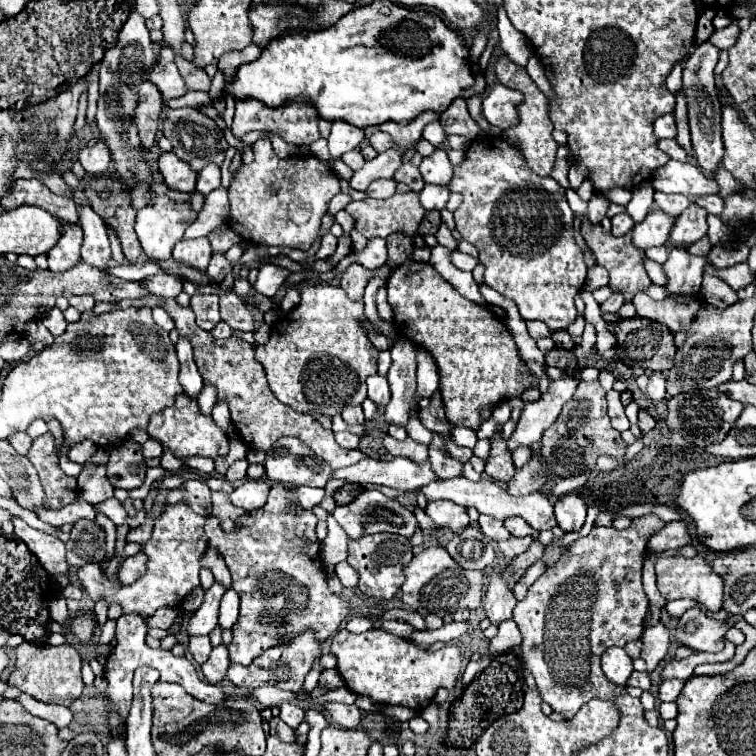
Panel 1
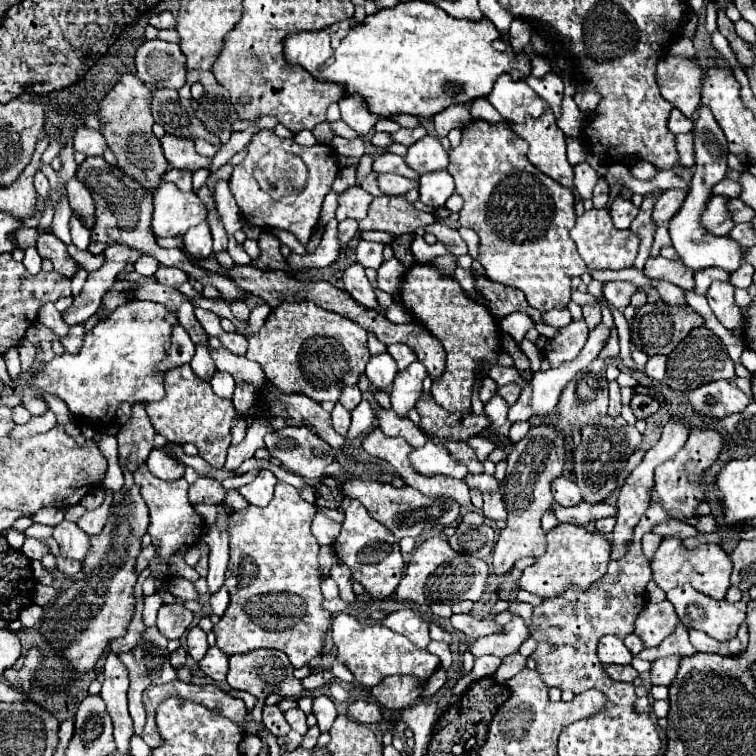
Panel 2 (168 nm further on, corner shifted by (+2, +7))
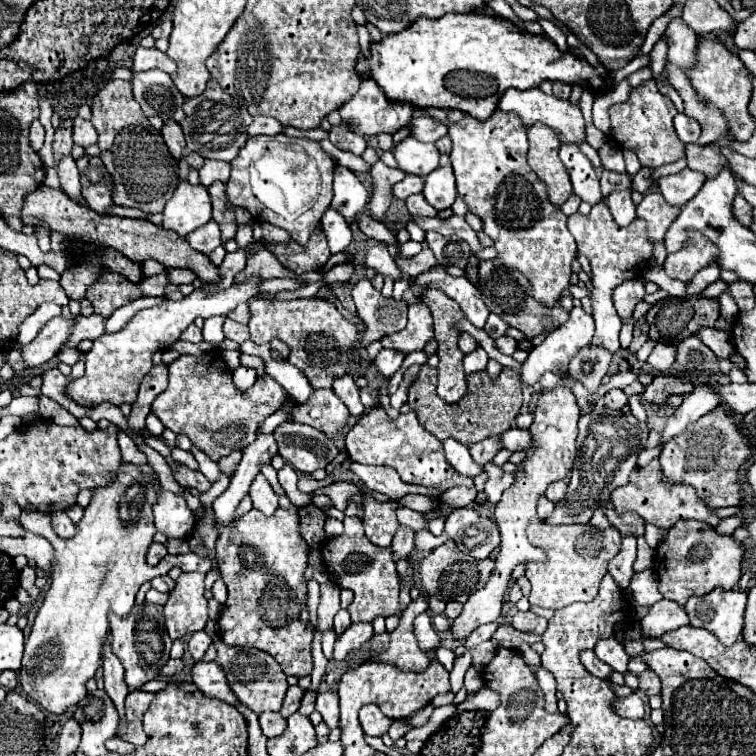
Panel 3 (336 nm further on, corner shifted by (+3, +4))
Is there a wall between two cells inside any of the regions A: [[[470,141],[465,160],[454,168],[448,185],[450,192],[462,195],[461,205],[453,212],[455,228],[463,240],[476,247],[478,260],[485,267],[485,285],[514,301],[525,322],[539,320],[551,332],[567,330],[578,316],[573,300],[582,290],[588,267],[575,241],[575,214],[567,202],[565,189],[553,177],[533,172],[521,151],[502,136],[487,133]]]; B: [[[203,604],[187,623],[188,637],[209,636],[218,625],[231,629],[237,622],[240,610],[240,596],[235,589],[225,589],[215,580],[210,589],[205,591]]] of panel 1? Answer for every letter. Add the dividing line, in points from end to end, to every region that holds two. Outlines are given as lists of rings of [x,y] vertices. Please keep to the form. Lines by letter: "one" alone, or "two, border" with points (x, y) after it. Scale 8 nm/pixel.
A: one
B: two, border (226, 590), (219, 601), (218, 623)

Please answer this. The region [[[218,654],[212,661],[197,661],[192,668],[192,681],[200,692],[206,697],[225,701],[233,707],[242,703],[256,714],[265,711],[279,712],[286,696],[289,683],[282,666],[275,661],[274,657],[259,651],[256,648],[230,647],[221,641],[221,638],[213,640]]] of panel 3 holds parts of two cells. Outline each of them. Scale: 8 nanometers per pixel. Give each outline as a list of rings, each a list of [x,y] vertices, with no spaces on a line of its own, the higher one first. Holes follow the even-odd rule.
[[[221,638],[213,640],[213,643],[218,652],[215,661],[222,667],[230,690],[235,697],[238,697],[240,703],[256,714],[265,711],[279,712],[289,689],[289,683],[282,666],[275,661],[274,657],[256,648],[230,647],[224,644]]]
[[[197,661],[192,668],[192,681],[206,697],[225,701],[233,707],[240,705],[238,697],[230,690],[227,677],[217,661]]]

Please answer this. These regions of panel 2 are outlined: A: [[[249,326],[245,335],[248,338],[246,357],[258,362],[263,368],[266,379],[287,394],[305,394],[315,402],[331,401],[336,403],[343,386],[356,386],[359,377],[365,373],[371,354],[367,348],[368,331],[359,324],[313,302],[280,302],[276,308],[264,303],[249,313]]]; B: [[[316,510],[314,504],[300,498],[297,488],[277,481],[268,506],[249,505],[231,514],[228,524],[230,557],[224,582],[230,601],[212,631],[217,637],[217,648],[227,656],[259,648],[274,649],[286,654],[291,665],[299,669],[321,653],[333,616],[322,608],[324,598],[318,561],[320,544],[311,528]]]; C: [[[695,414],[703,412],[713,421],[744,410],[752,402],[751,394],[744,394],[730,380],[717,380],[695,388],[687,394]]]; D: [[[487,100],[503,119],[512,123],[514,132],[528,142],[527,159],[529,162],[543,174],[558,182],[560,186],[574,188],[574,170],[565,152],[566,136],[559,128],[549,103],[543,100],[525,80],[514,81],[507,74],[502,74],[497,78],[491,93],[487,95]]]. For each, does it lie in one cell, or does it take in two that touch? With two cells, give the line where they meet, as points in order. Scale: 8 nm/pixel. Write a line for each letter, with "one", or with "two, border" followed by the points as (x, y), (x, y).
A: two, border (272, 308), (258, 330), (247, 337)
B: one
C: one
D: two, border (549, 109), (538, 117), (528, 116), (523, 122), (512, 123)

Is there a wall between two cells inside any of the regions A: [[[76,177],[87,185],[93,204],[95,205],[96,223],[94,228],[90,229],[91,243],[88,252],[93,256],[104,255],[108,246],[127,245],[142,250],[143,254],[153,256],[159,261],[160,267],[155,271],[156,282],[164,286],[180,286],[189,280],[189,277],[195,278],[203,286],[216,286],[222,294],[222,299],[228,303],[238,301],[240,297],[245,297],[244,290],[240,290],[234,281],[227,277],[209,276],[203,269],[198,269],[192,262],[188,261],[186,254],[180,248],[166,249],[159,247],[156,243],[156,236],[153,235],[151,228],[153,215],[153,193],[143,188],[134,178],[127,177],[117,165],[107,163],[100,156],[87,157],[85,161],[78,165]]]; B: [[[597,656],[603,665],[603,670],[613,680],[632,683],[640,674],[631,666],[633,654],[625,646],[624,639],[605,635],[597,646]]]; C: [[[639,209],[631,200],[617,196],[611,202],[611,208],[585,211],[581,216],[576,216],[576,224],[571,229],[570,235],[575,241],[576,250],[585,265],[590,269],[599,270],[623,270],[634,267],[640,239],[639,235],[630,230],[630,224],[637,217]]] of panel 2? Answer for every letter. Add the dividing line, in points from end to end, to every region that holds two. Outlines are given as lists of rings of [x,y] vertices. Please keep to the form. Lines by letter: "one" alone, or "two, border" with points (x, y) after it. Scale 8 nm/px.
A: two, border (160, 266), (177, 266), (190, 276)
B: two, border (603, 665), (613, 663), (630, 665)
C: two, border (609, 209), (612, 222), (617, 227), (629, 229)

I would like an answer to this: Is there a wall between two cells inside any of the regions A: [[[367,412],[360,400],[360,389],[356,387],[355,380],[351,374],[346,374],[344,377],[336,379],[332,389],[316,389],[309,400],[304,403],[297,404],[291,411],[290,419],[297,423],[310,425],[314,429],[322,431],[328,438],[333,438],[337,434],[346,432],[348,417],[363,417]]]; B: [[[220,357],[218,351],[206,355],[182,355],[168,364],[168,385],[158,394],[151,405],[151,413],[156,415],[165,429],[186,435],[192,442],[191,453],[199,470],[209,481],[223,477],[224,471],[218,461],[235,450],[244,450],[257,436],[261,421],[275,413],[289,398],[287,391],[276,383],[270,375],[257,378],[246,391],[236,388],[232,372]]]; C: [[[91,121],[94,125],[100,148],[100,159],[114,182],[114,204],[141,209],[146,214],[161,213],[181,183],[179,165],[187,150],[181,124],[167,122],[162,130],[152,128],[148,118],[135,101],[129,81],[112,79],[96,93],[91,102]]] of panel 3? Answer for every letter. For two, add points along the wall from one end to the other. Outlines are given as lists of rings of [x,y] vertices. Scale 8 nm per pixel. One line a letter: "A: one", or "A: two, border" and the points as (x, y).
A: two, border (332, 388), (332, 391), (350, 413)
B: two, border (193, 446), (196, 446), (217, 462)
C: two, border (160, 131), (159, 133), (167, 150), (178, 162)

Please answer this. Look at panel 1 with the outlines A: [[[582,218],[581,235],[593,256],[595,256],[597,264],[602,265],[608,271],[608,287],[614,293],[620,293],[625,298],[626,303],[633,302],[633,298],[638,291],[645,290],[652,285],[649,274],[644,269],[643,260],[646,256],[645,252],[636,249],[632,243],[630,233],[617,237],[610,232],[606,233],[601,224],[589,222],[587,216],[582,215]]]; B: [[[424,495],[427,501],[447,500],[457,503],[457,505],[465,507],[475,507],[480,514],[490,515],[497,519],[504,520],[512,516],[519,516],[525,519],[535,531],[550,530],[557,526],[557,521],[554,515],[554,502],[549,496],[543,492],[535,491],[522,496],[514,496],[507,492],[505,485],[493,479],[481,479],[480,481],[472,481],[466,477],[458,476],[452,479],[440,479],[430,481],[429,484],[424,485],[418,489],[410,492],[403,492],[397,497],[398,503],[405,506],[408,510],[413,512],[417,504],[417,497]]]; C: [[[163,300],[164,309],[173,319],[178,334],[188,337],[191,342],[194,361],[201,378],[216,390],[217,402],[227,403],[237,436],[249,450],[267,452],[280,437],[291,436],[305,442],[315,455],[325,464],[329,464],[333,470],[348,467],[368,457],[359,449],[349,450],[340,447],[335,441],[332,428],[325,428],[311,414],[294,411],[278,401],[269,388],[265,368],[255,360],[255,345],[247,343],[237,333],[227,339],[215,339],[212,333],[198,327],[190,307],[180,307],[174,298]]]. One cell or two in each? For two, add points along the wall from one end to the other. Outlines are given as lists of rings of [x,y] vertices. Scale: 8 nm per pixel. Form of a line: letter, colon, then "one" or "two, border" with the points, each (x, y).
A: one
B: one
C: one

